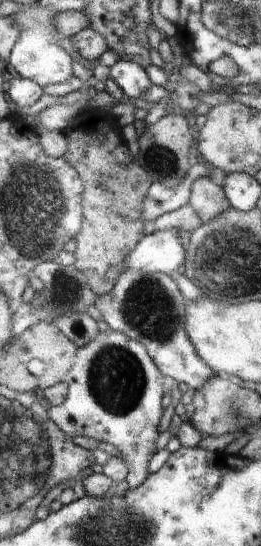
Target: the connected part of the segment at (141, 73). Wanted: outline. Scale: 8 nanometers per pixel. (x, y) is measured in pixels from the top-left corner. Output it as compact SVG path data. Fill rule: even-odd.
M116 61L110 67L109 77L115 80L125 96L130 98L142 98L152 85L145 68L134 61Z

